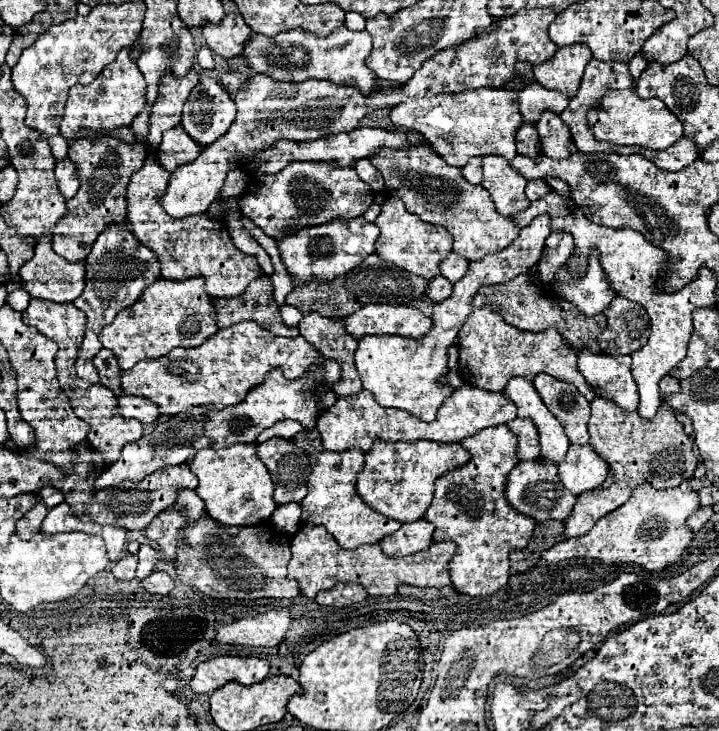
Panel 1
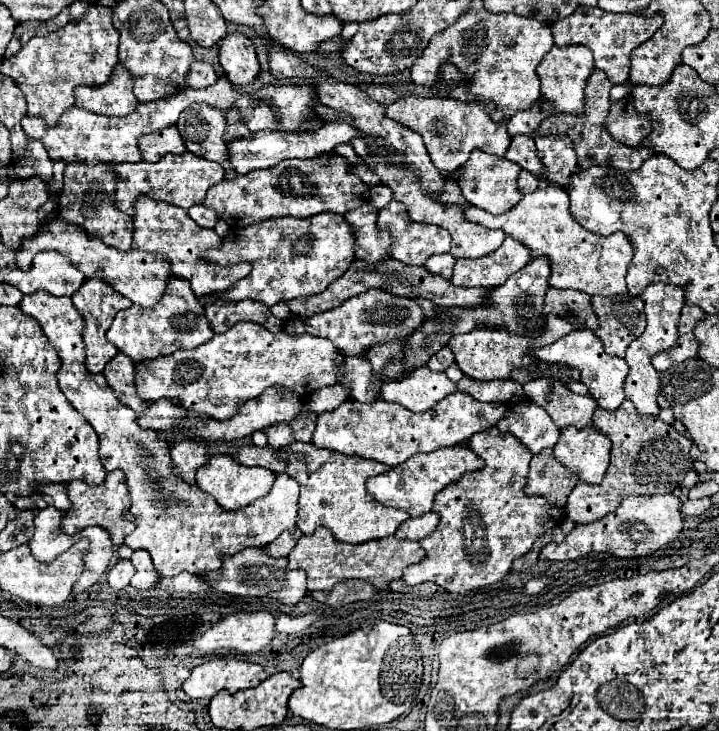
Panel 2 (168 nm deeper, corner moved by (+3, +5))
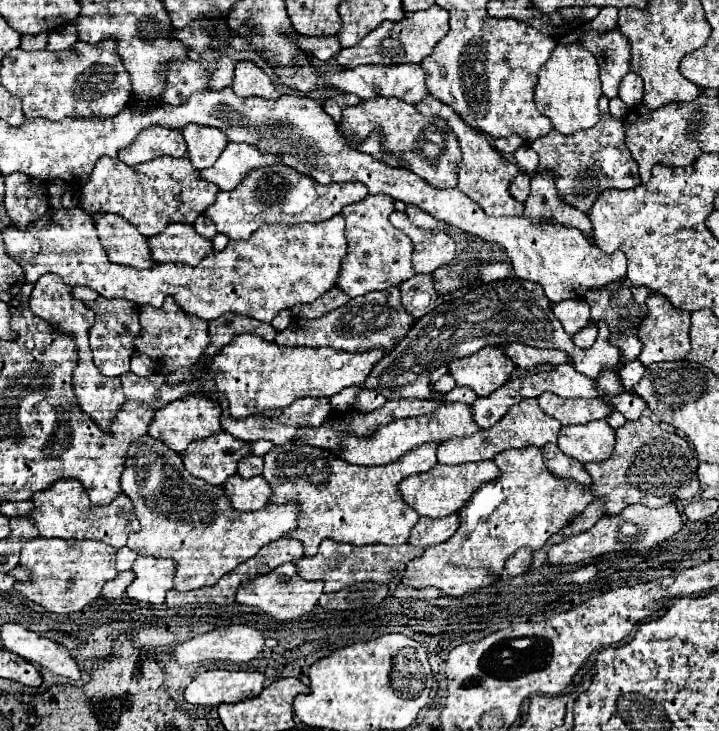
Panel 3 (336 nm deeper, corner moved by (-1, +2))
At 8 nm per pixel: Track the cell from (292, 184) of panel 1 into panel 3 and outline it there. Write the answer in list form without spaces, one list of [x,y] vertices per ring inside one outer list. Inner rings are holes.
[[[266,166],[252,170],[240,186],[230,192],[216,196],[216,202],[206,208],[204,216],[212,218],[216,230],[232,240],[246,240],[260,224],[302,224],[302,222],[322,222],[340,214],[346,204],[366,198],[366,186],[362,182],[342,182],[322,186],[314,178],[296,172],[290,166]]]

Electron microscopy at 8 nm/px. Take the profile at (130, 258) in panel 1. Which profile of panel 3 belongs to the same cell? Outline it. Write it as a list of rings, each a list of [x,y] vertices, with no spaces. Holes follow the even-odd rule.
[[[96,298],[92,302],[86,302],[88,308],[94,310],[96,322],[90,328],[90,348],[94,354],[94,364],[104,376],[122,376],[130,370],[130,358],[134,354],[134,338],[140,334],[138,324],[138,306],[134,302],[124,300],[108,300],[108,298]]]

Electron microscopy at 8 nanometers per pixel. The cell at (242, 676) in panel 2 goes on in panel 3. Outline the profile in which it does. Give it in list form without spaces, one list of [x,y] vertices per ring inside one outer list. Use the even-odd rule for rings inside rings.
[[[206,670],[196,676],[184,698],[190,704],[218,706],[224,702],[242,702],[254,698],[264,688],[264,674],[260,672],[242,672],[242,670]]]

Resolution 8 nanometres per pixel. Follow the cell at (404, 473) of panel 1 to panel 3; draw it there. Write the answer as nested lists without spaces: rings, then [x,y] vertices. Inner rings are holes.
[[[484,460],[484,462],[476,462],[476,464],[474,462],[460,464],[460,466],[436,464],[428,472],[408,476],[404,482],[398,484],[398,492],[400,492],[402,500],[408,506],[412,506],[420,516],[442,518],[442,516],[448,516],[448,514],[454,514],[456,510],[460,510],[482,484],[486,484],[498,476],[500,476],[500,470],[492,460]]]

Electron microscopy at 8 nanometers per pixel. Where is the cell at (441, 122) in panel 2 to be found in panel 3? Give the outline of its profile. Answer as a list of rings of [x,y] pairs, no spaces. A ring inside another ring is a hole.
[[[374,98],[364,100],[354,108],[346,108],[342,114],[342,130],[346,136],[358,134],[362,142],[368,132],[382,130],[386,150],[394,154],[402,154],[400,166],[412,170],[420,178],[424,178],[434,188],[454,188],[456,186],[456,172],[462,162],[462,150],[458,146],[458,138],[450,132],[448,124],[440,116],[424,118],[416,106],[400,102],[398,98]]]

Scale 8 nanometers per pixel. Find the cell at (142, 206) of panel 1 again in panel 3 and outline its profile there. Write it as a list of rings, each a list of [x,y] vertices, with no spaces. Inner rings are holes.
[[[170,222],[160,234],[148,238],[152,260],[160,262],[184,262],[196,266],[200,258],[212,254],[212,240],[200,236],[194,224]]]

